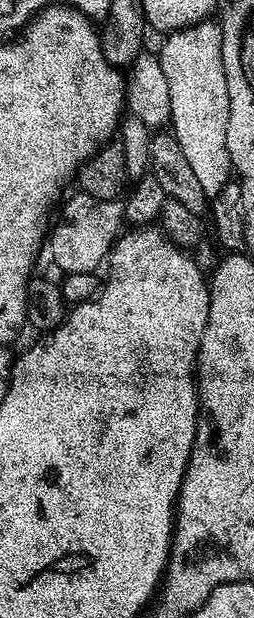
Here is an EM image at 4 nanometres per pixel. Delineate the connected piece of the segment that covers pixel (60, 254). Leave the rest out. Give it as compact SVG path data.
M76 191L66 202L61 216L53 226L50 238L51 256L62 273L95 272L98 265L108 257L124 223L124 203L118 200L101 200Z

